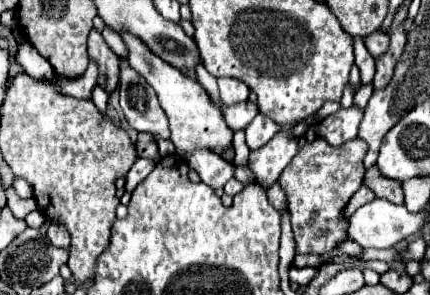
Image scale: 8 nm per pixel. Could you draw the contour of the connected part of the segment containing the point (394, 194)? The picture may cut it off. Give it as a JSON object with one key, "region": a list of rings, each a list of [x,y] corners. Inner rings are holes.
{"region":[[[375,165],[365,171],[363,185],[369,187],[375,193],[375,197],[379,197],[379,199],[387,199],[387,201],[391,201],[395,205],[403,203],[401,183],[399,181],[391,181],[387,177],[381,177],[381,173],[379,173],[379,169]]]}

